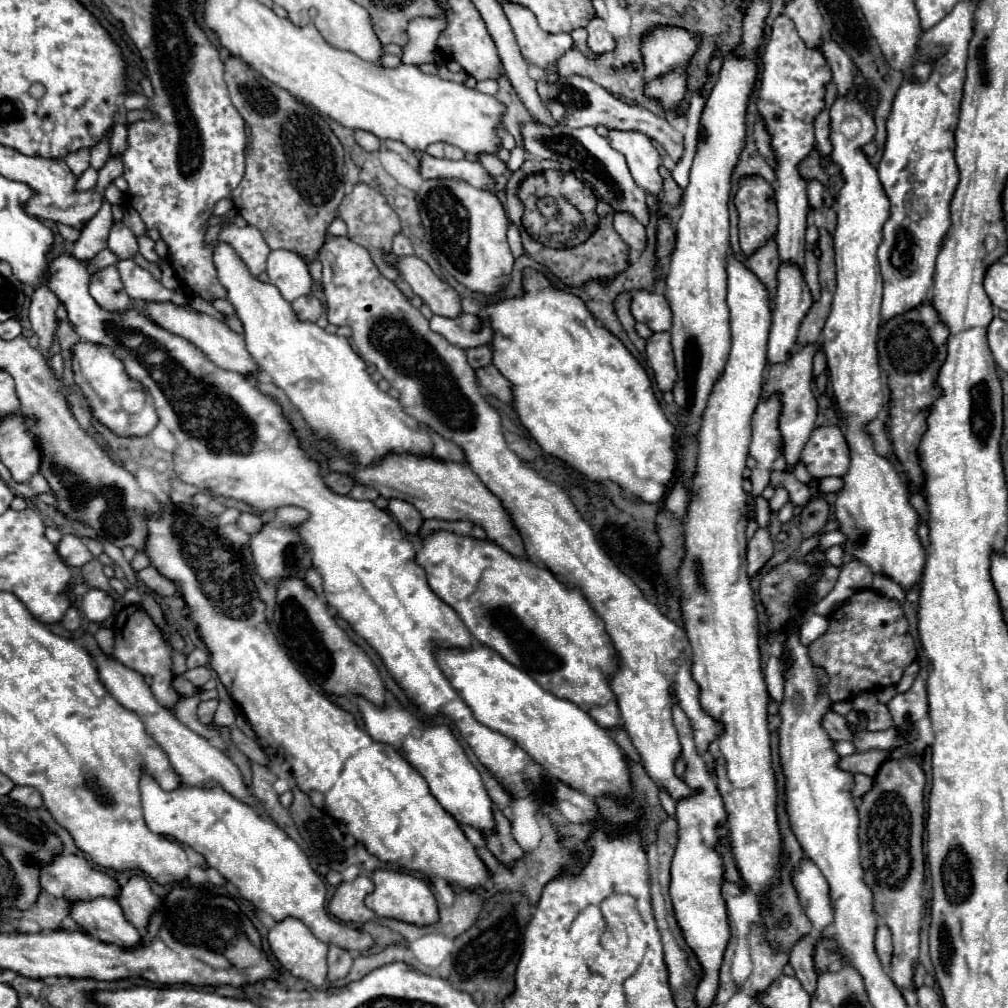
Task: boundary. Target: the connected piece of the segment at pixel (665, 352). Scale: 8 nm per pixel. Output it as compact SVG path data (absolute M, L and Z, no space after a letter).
M657 332L651 338L647 338L647 362L655 372L659 390L661 392L671 390L673 382L677 378L677 372L675 372L675 360L673 360L669 332Z

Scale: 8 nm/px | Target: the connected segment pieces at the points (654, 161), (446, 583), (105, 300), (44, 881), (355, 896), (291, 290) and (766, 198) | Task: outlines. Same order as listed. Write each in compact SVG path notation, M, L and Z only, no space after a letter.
M609 130L607 140L617 152L625 156L633 180L643 190L657 196L663 184L657 170L661 166L661 156L651 146L651 140L635 130Z
M437 530L423 538L415 560L419 566L425 568L431 590L459 614L473 638L497 650L513 666L525 670L547 692L575 702L585 712L591 710L589 716L601 728L619 726L617 700L607 682L607 676L617 670L615 650L611 646L609 636L605 636L603 620L589 606L581 590L565 586L553 576L551 570L539 568L527 558L519 558L505 552L493 540L461 536L449 530Z
M107 266L97 271L89 286L89 293L103 310L123 314L131 306L131 298L125 294L117 266Z
M57 854L57 858L53 858L53 862L47 862L41 868L39 874L39 884L45 892L49 892L51 896L57 898L67 898L69 902L81 902L81 900L91 900L97 896L107 896L107 898L115 898L119 894L119 884L105 872L93 868L83 856L75 856L75 854Z
M359 874L351 882L341 882L329 900L329 912L343 922L367 922L375 918L375 912L363 904L363 898L373 890L373 882L367 874Z
M271 250L267 258L267 274L269 282L277 286L281 296L289 302L309 294L313 288L307 264L289 250Z
M759 176L741 180L735 196L739 210L739 242L741 250L749 256L777 232L777 208L773 200L773 186Z

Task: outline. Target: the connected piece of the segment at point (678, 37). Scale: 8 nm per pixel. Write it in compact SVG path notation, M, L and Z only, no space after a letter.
M653 26L645 38L641 38L641 54L645 62L645 96L653 98L663 110L685 114L687 100L687 68L697 52L697 34L681 30L681 26Z

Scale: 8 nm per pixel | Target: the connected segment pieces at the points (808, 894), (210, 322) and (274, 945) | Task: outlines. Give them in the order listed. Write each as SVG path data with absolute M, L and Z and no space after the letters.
M803 860L801 866L791 874L791 878L815 932L823 934L825 928L833 924L833 904L825 876L811 860Z
M135 300L133 302L133 310L137 310L139 314L143 314L145 318L149 318L153 324L169 330L171 334L177 334L185 340L189 340L191 344L195 344L213 364L217 364L223 370L231 370L231 372L239 372L239 374L249 374L249 372L257 372L257 364L253 362L251 354L247 352L245 340L243 336L231 332L221 320L197 312L193 310L189 304L177 306L173 302L145 302L145 300Z
M285 918L281 922L277 922L269 936L267 936L269 944L271 944L271 952L275 954L275 958L279 960L279 964L291 972L297 978L305 978L315 986L323 986L325 984L325 976L327 976L327 950L329 946L325 942L321 942L319 938L313 936L313 932L297 918Z

